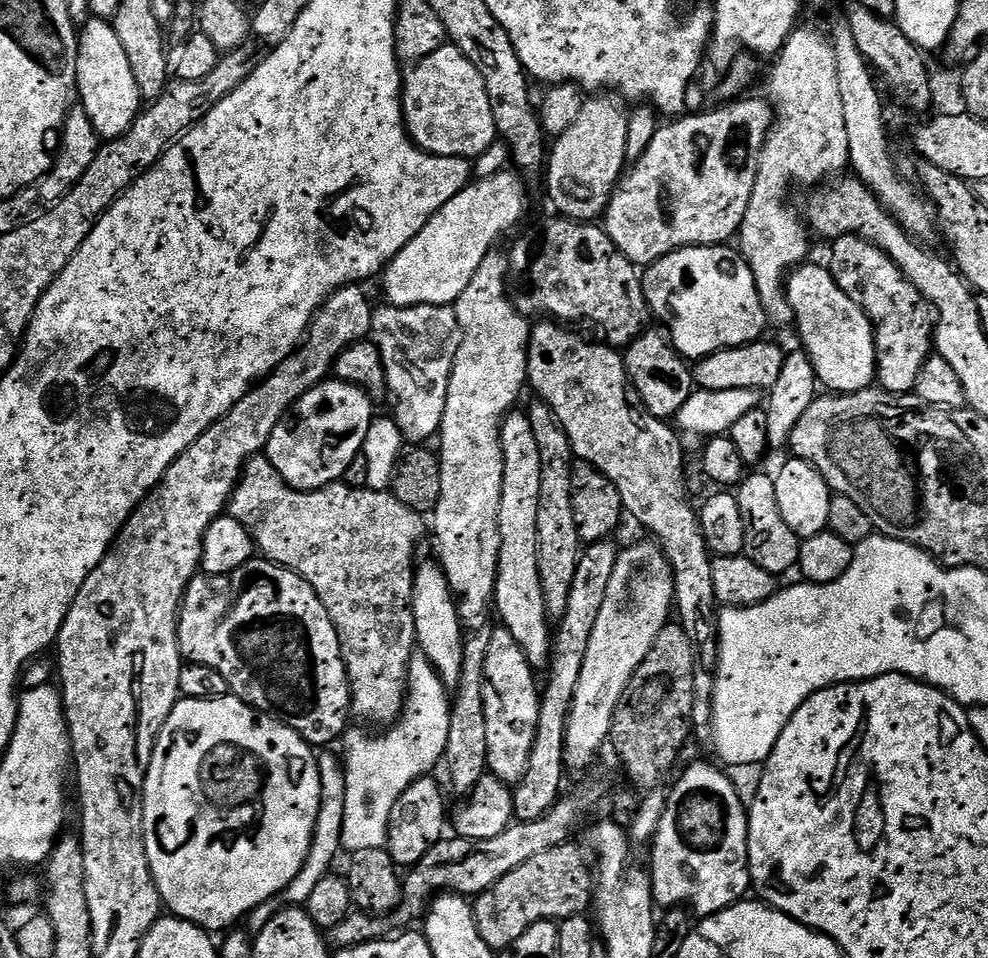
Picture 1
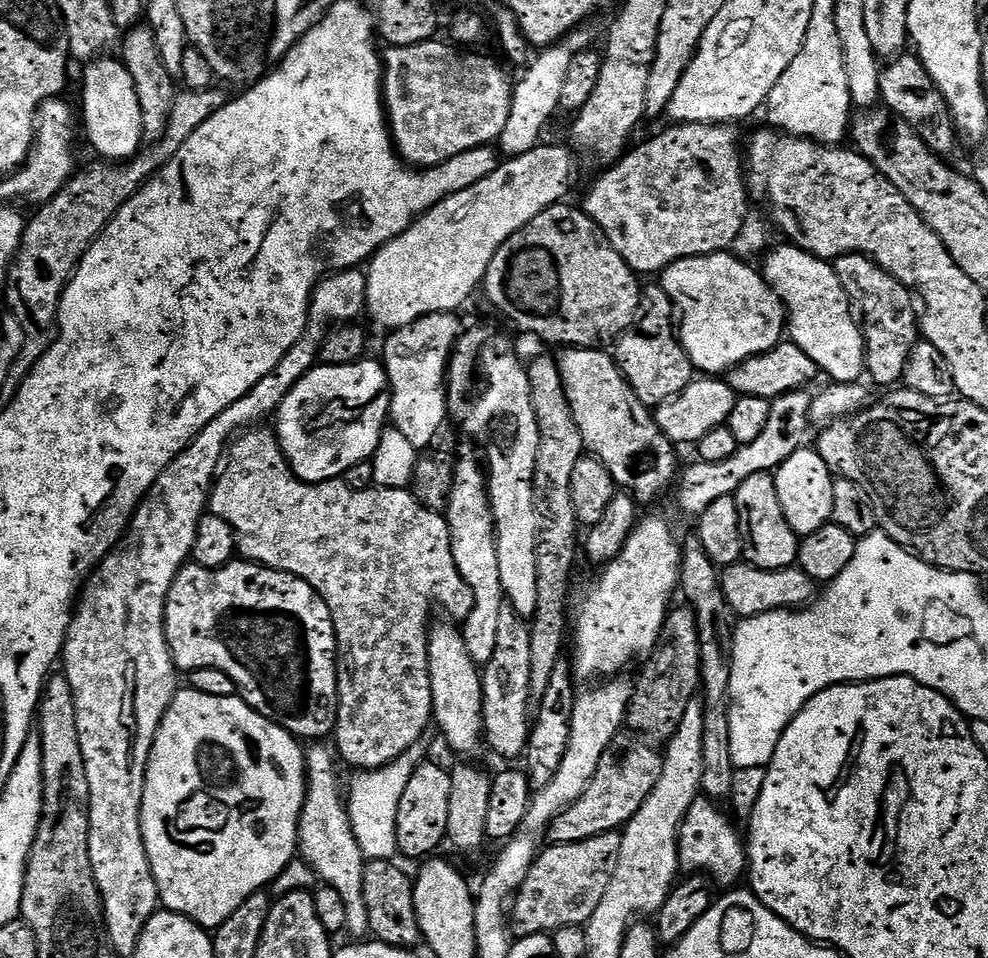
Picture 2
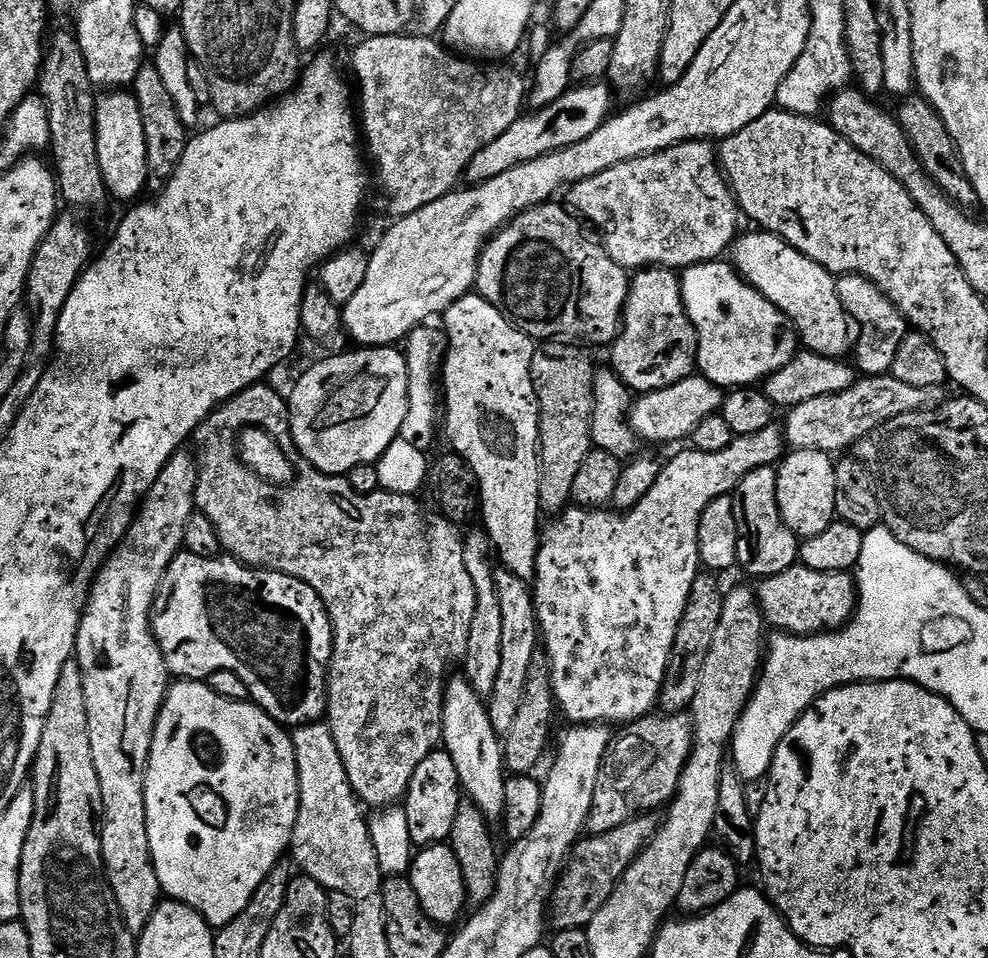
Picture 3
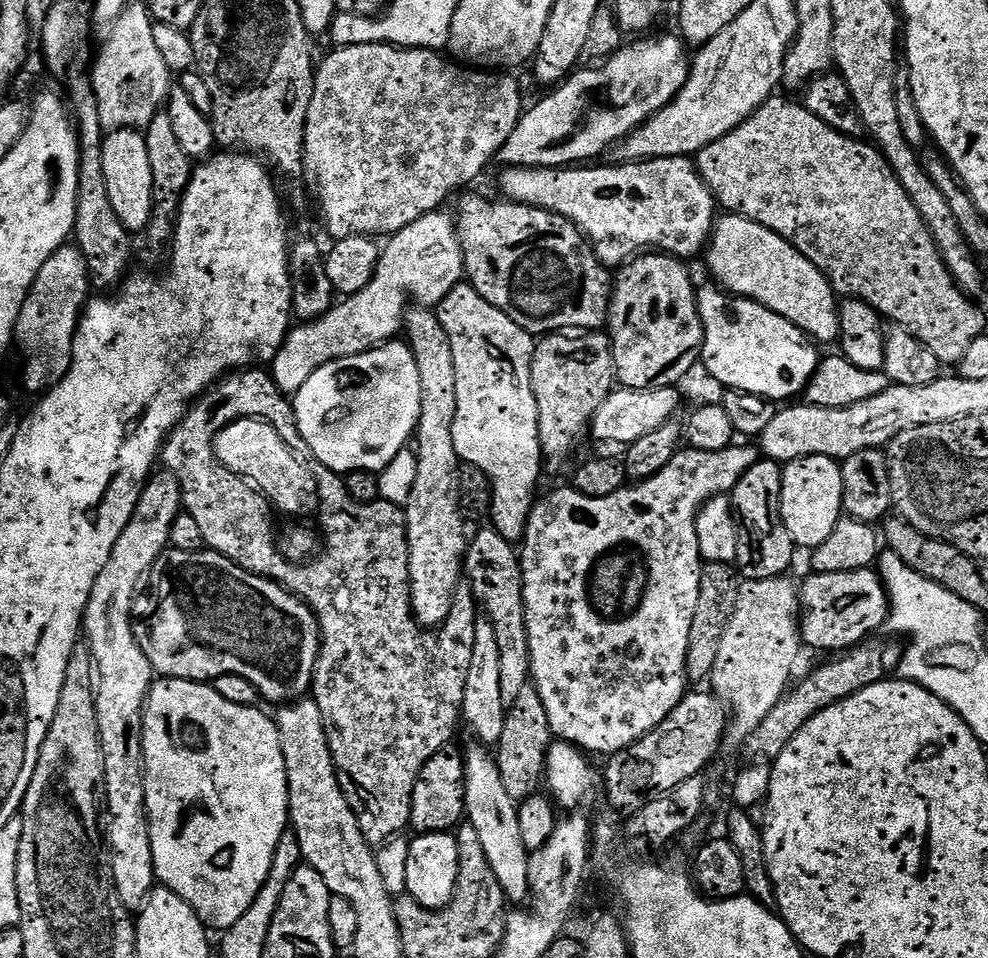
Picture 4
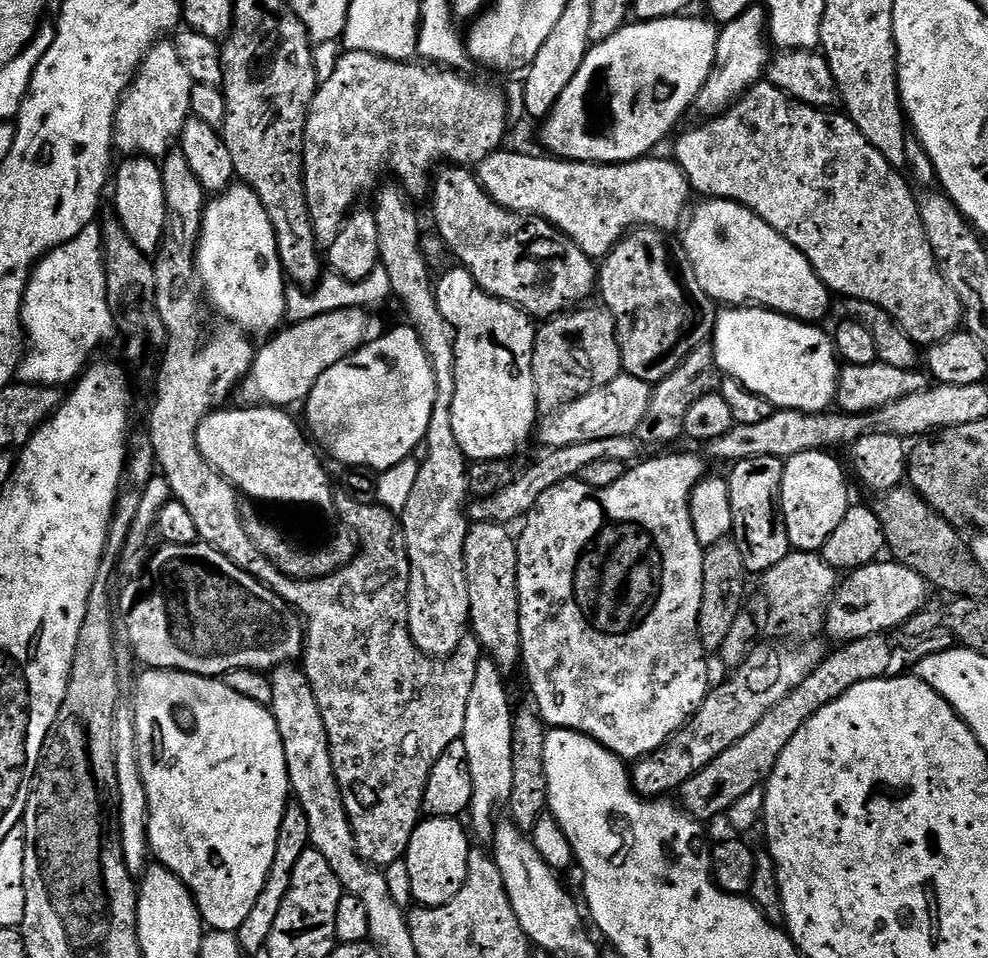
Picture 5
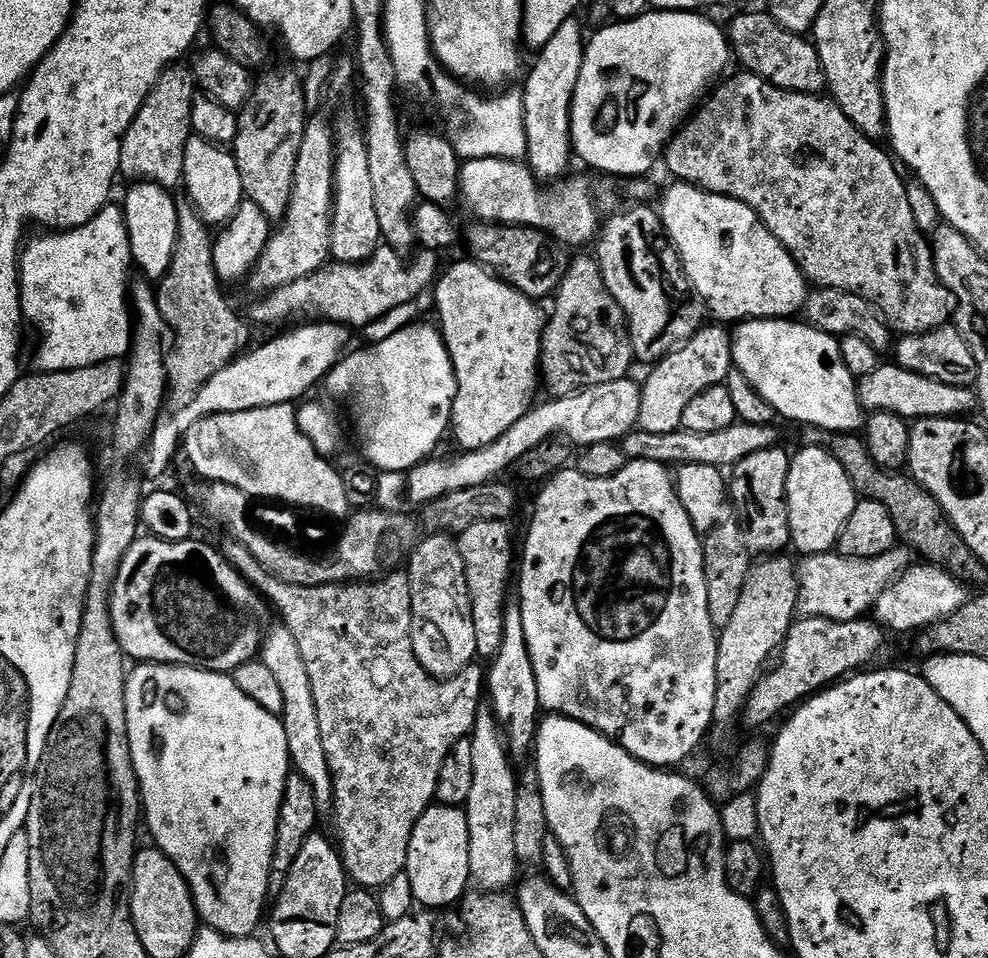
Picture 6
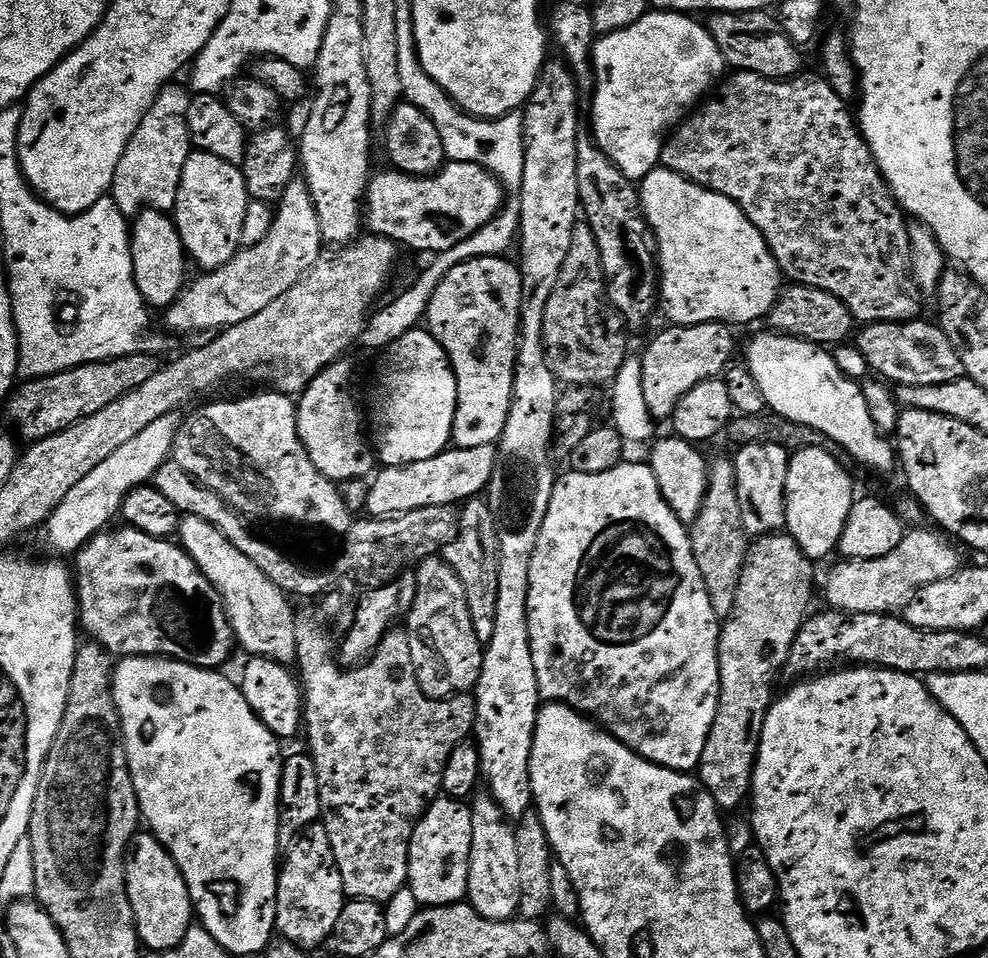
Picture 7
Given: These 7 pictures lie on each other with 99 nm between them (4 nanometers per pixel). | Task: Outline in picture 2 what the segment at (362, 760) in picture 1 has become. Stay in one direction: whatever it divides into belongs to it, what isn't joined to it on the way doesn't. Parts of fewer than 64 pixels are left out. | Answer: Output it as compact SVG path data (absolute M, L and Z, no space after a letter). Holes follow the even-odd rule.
M420 746L414 747L392 764L375 770L360 770L353 775L356 777L352 780L352 793L346 796L346 807L354 838L358 840L365 861L392 860L397 855L398 802L406 791L406 782L410 782L416 765L425 759L422 749Z

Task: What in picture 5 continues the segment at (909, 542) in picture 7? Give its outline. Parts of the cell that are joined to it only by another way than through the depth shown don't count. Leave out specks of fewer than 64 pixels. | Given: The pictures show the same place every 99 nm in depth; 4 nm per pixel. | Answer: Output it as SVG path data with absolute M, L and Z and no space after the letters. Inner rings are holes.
M789 551L778 566L763 573L762 580L764 600L768 603L768 628L776 635L773 637L808 638L823 629L826 609L838 587L838 573L823 556L814 552Z

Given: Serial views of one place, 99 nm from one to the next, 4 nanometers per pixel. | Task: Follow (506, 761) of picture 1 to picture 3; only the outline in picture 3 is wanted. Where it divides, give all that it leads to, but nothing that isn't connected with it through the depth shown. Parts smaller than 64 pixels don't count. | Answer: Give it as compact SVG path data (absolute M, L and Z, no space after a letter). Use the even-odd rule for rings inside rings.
M503 566L497 567L494 575L498 590L498 605L502 608L502 664L499 667L498 678L495 679L494 690L487 697L486 703L494 730L506 734L513 725L515 716L518 715L522 690L526 690L526 670L538 646L540 625L536 623L536 602L529 581L518 578L518 574L509 572Z

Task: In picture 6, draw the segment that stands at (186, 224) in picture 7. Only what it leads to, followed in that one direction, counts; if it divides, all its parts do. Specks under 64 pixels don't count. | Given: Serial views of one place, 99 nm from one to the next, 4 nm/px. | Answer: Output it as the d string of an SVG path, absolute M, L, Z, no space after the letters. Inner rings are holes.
M195 134L189 136L186 142L182 188L183 191L188 191L187 199L200 213L205 224L209 226L227 225L246 200L242 186L242 174L238 174L236 157L232 155L231 151L206 142Z

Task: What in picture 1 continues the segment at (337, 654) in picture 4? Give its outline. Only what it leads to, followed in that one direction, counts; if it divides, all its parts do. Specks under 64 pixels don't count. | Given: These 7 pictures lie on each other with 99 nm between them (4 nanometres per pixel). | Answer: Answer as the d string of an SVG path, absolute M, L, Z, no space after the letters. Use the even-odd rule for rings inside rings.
M257 454L244 465L244 470L240 474L240 481L237 482L235 490L232 492L232 499L228 501L226 509L227 515L232 516L252 536L253 545L262 551L263 559L272 561L273 564L281 564L283 568L288 568L292 572L298 573L301 578L313 588L326 610L330 614L330 622L334 622L338 642L342 650L344 665L348 671L348 685L352 691L352 716L365 725L384 724L380 726L391 726L400 717L400 712L404 708L404 697L408 694L408 664L411 662L414 653L417 651L416 627L414 626L414 614L412 613L412 578L414 569L417 567L416 547L420 544L424 532L426 536L426 520L421 513L416 512L410 506L398 502L398 498L393 496L391 491L374 492L367 486L351 488L345 482L327 484L325 488L316 488L313 492L303 492L297 488L292 488L274 470L274 466L269 462L267 455Z

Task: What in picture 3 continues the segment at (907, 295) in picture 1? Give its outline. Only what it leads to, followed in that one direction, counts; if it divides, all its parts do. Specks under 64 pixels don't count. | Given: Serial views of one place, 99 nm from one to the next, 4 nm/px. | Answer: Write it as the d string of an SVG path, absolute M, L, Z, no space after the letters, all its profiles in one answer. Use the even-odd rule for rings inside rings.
M842 276L836 280L838 298L842 302L844 312L848 315L854 329L854 364L864 376L882 376L891 373L894 366L894 354L898 354L898 346L902 346L910 325L904 319L899 308L896 308L878 286L874 286L865 276Z

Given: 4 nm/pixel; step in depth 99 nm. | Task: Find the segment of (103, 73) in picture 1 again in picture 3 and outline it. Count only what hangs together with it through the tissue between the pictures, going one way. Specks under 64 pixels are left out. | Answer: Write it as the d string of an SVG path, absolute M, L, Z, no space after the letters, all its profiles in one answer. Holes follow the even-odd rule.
M116 90L111 94L104 94L97 99L96 102L96 141L98 142L98 166L102 166L102 178L104 185L108 187L109 197L114 201L116 200L132 200L135 201L140 191L145 191L148 183L148 163L146 162L146 130L142 130L142 110L138 106L135 95L129 94L124 90Z

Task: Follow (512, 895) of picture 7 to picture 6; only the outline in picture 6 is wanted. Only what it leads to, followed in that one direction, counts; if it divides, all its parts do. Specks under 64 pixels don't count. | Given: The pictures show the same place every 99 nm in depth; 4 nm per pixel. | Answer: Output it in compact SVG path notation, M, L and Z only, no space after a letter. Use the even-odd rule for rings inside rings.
M482 708L476 715L469 740L473 751L473 787L464 809L470 831L471 881L481 891L504 892L511 885L513 887L518 878L520 858L514 850L518 780L515 771L512 772L511 759L499 724L489 709Z

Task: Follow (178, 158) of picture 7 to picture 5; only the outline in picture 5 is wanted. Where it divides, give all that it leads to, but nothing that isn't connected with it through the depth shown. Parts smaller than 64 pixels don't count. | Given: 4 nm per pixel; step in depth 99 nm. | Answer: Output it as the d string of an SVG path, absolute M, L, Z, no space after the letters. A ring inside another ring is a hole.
M157 42L152 49L144 55L136 76L132 79L132 85L120 99L120 105L116 111L116 121L112 127L112 143L117 153L125 152L128 158L163 158L173 151L174 145L180 139L180 132L184 124L192 116L192 79L190 74L182 67L178 59L178 50L175 43Z

